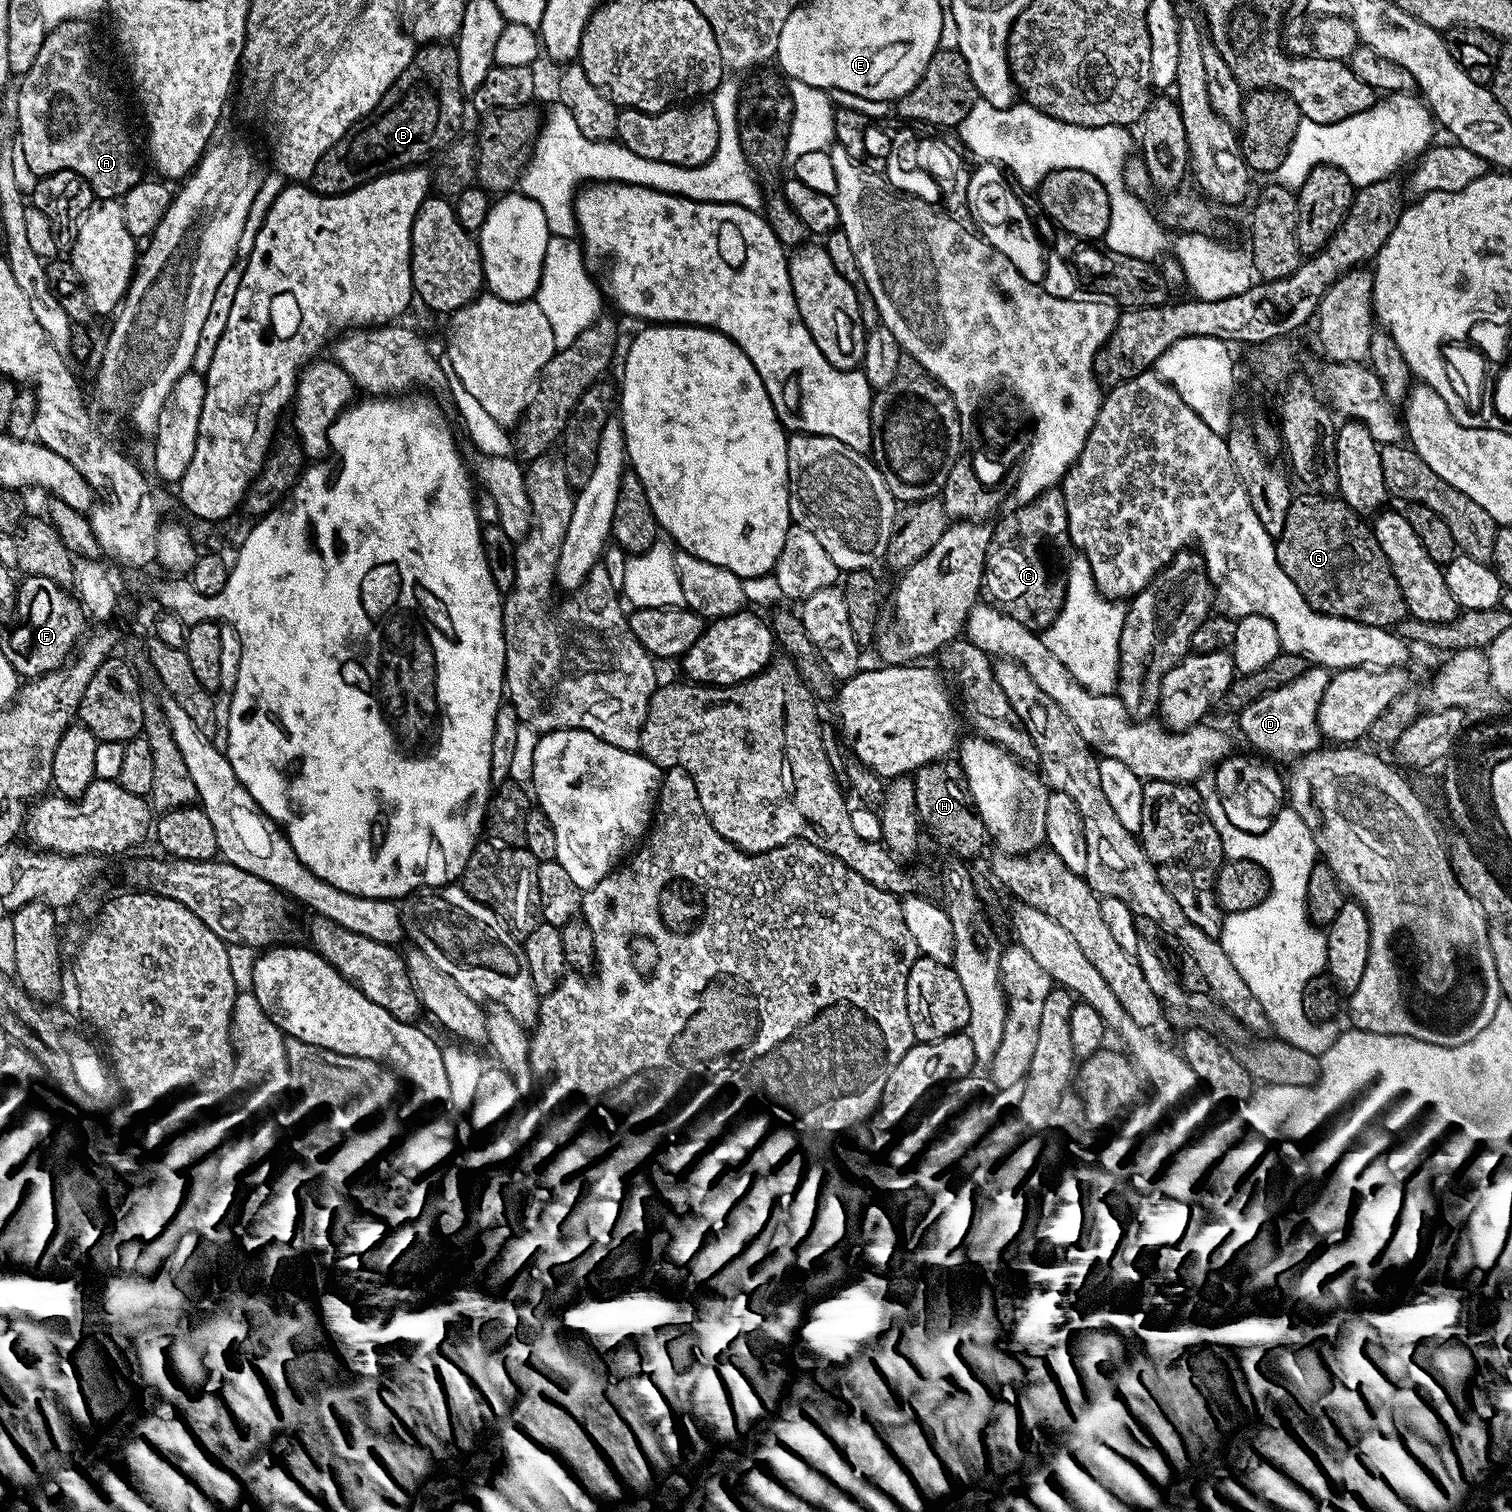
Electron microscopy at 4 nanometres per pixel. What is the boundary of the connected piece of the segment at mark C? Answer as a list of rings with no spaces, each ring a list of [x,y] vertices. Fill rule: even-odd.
[[[1063,487],[1046,490],[1028,504],[1016,506],[1000,521],[995,521],[992,541],[984,563],[983,591],[987,599],[1005,612],[1014,622],[1022,622],[1040,634],[1051,626],[1066,598],[1066,569],[1069,553],[1056,552],[1069,543],[1068,515]]]

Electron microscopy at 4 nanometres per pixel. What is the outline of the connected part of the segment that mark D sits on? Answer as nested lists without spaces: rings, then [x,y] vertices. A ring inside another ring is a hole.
[[[1319,666],[1305,667],[1304,673],[1294,678],[1294,682],[1250,702],[1250,706],[1238,713],[1241,734],[1254,747],[1262,752],[1269,752],[1272,756],[1299,758],[1308,752],[1317,751],[1322,744],[1318,706],[1322,702],[1322,694],[1326,694],[1329,679],[1329,669]]]

